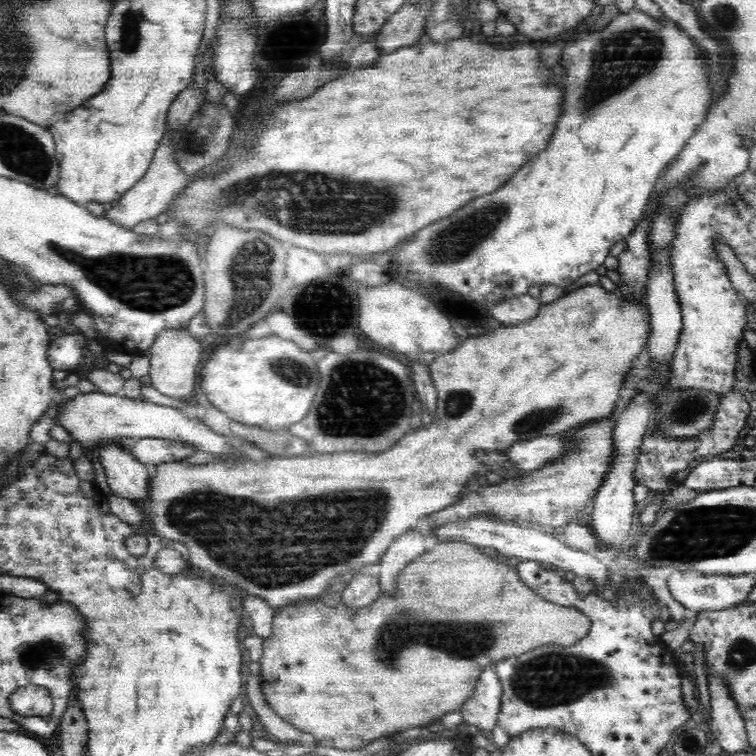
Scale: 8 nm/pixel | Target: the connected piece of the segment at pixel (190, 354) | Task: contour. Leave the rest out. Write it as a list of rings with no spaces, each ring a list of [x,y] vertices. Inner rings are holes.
[[[164,330],[158,332],[154,344],[144,352],[150,357],[149,374],[151,386],[166,396],[182,399],[194,393],[197,380],[197,368],[204,359],[204,351],[208,344],[194,339],[187,330]]]

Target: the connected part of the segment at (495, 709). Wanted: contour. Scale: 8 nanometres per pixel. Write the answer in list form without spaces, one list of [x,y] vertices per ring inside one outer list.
[[[488,666],[480,675],[474,687],[472,698],[468,699],[459,712],[463,720],[479,729],[492,730],[497,723],[502,706],[503,688],[494,666]]]

